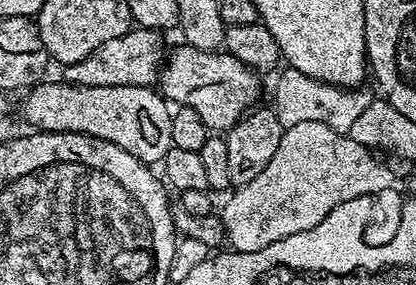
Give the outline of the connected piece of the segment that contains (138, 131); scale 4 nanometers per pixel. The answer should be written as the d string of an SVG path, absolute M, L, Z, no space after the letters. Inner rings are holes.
M60 79L47 81L31 86L26 93L28 98L24 101L24 117L32 124L33 130L45 133L85 133L88 137L114 143L122 147L122 151L130 151L130 155L145 163L163 162L166 151L172 149L170 127L174 113L169 102L155 88L147 85L123 85L96 89L93 85L73 85Z

